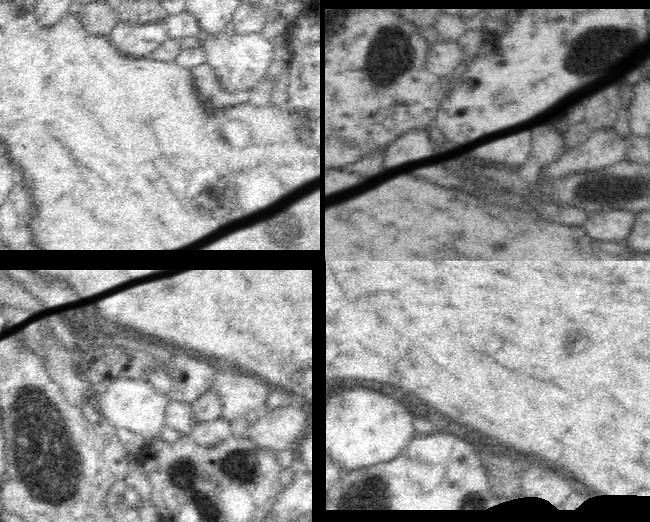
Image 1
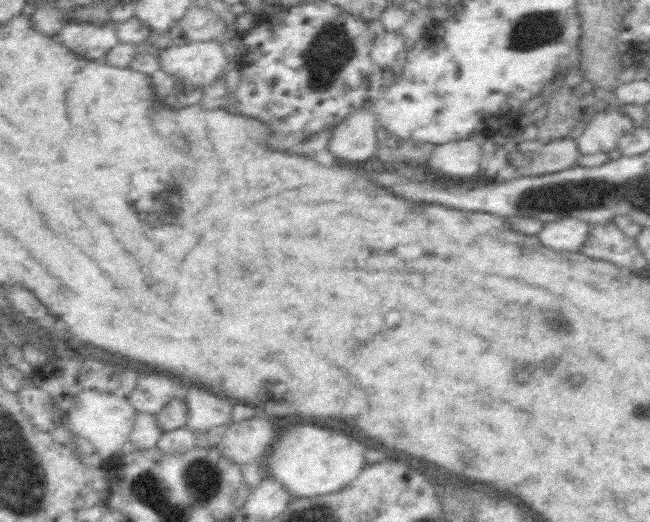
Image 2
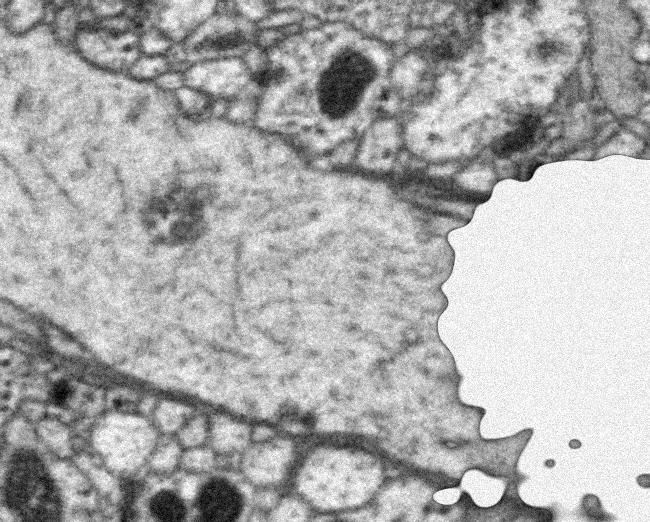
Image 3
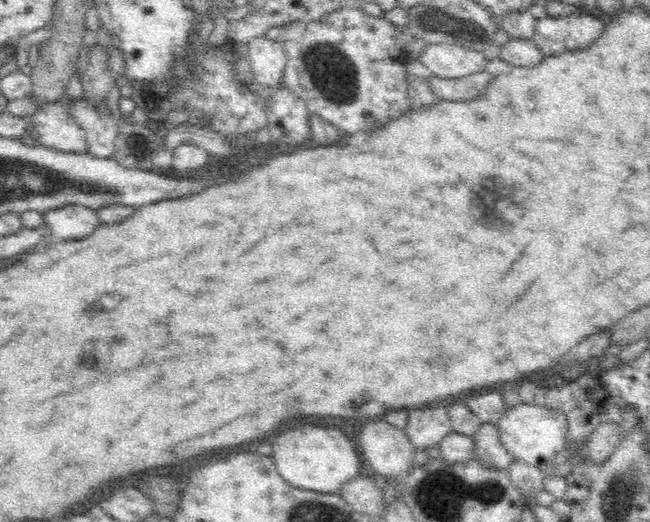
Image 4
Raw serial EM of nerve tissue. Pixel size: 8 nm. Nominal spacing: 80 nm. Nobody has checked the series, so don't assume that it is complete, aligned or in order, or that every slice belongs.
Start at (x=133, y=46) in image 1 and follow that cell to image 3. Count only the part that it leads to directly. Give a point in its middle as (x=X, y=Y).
(x=117, y=52)

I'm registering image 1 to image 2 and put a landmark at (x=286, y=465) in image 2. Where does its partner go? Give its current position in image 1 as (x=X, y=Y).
(x=339, y=436)

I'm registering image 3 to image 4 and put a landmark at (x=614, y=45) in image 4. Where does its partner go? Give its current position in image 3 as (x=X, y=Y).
(x=62, y=53)

